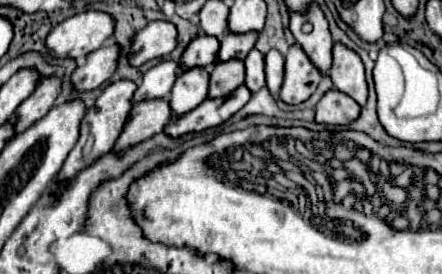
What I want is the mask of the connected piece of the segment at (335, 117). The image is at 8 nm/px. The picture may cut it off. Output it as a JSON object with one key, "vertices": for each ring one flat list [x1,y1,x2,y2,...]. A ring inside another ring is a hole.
{"vertices":[[327,90,315,108,315,122,319,124,349,124,359,116,361,106,339,90]]}

